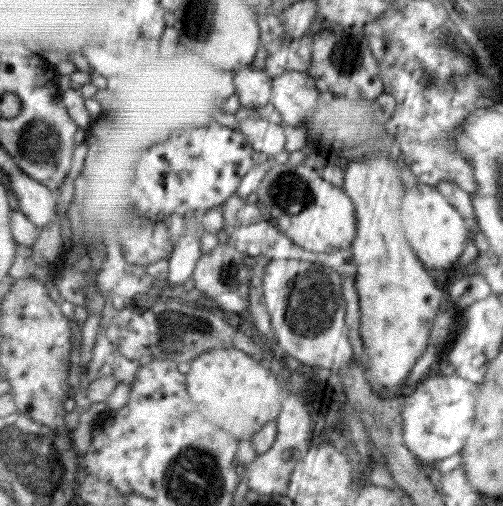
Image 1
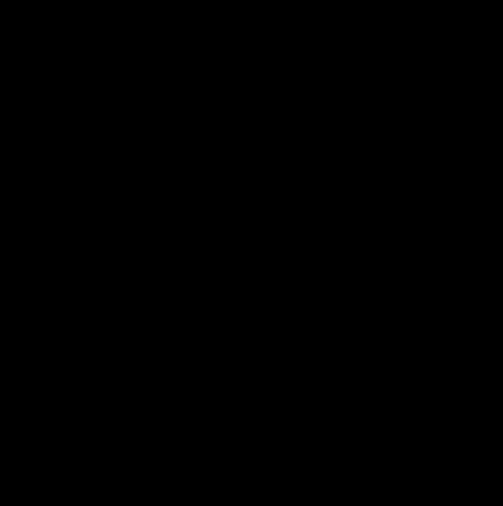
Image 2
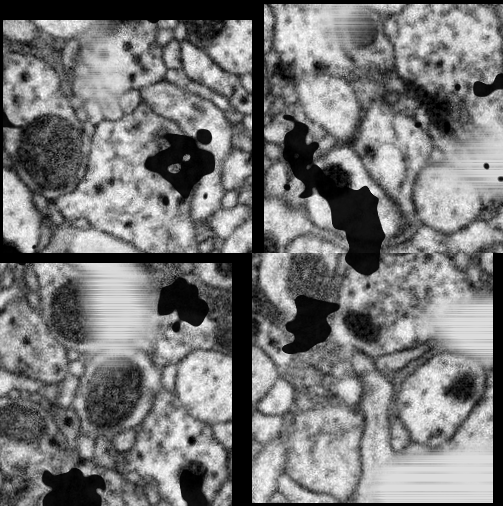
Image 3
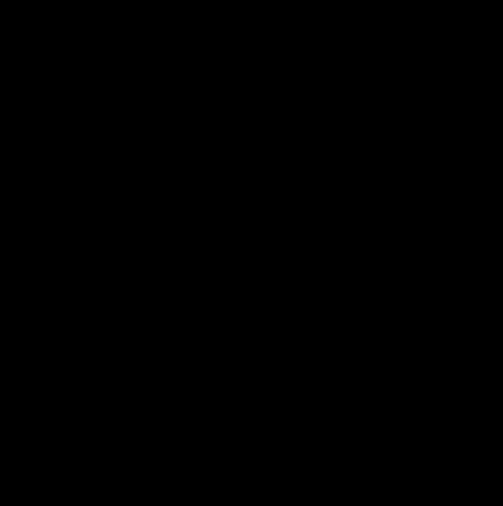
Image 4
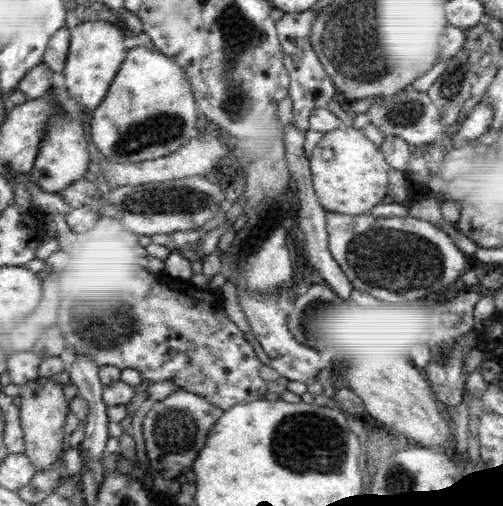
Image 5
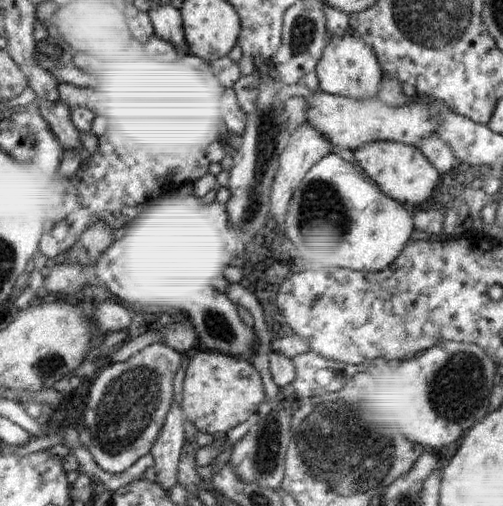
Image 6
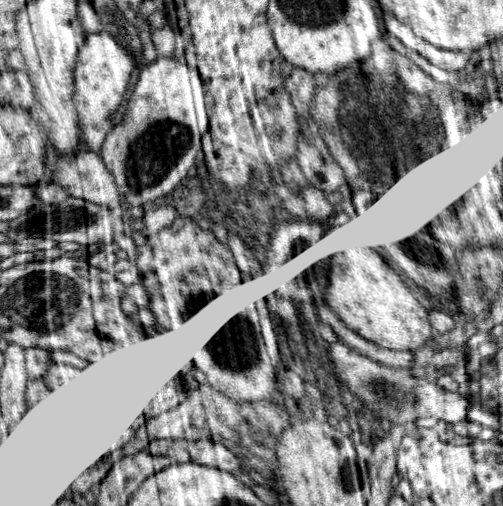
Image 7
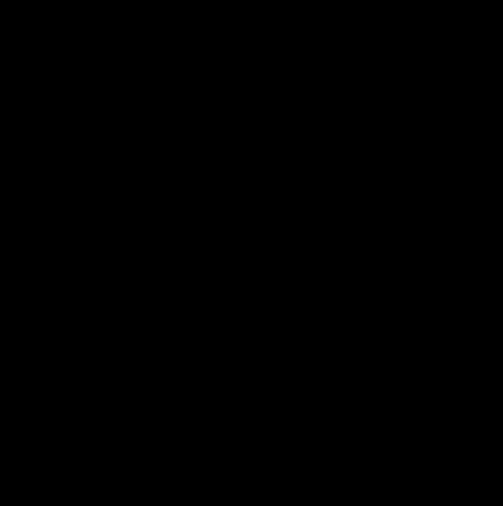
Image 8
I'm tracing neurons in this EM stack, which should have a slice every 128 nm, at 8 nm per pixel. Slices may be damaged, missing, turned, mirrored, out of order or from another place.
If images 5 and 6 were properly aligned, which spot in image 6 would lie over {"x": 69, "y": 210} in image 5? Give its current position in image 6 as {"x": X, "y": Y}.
{"x": 268, "y": 113}

